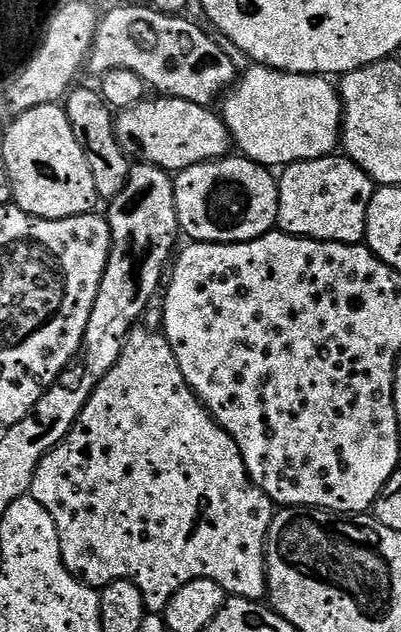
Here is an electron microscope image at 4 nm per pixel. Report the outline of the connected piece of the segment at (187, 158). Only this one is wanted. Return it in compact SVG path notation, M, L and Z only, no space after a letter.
M150 98L135 107L125 108L124 150L127 160L145 161L151 167L177 173L192 165L225 159L231 154L230 131L217 110L201 107L183 99Z

